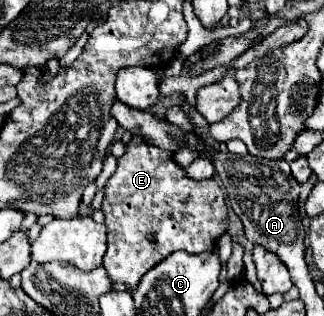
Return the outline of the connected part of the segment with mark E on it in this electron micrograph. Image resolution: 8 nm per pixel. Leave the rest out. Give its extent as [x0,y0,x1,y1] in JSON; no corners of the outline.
[102,135,228,291]

